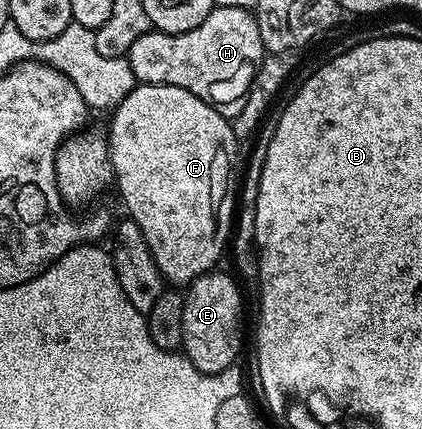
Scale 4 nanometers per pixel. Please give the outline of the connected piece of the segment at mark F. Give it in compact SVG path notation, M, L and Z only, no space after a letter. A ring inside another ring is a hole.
M138 83L117 107L113 108L110 119L110 131L108 130L108 142L110 144L110 164L114 170L114 183L116 191L122 194L122 203L126 206L125 214L134 220L136 225L144 233L144 241L148 241L148 249L152 249L152 255L156 261L163 280L170 285L189 285L201 275L215 270L222 259L222 250L227 250L228 240L232 235L232 220L236 215L236 199L230 196L230 170L234 167L234 128L231 120L222 115L211 103L205 103L200 97L196 97L188 89L180 89L176 85L152 85L151 83Z

